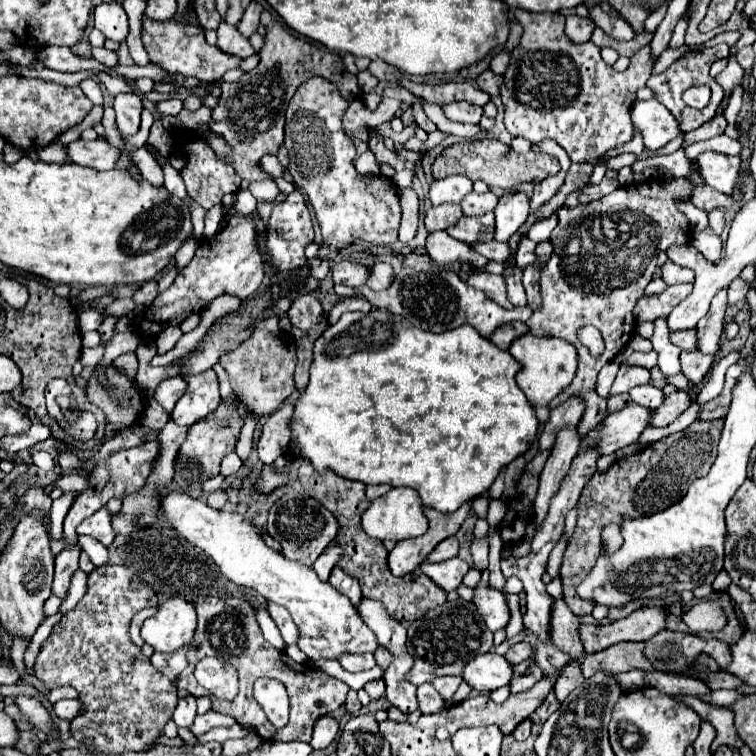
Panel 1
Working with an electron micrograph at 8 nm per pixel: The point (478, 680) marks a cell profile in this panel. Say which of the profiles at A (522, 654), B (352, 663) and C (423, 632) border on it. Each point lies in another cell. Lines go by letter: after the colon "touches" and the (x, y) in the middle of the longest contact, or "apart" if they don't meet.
A: touches (508, 660)
B: apart
C: touches (474, 658)

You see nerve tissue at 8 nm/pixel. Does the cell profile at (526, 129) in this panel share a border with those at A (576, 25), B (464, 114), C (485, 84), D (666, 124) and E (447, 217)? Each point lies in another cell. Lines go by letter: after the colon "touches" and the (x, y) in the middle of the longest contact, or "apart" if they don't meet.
A: touches (569, 39)
B: apart
C: touches (501, 85)
D: touches (630, 114)
E: apart

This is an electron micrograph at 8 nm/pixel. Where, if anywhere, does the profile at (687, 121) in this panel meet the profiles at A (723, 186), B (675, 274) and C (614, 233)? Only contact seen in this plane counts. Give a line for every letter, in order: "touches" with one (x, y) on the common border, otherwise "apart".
A: apart
B: apart
C: apart

